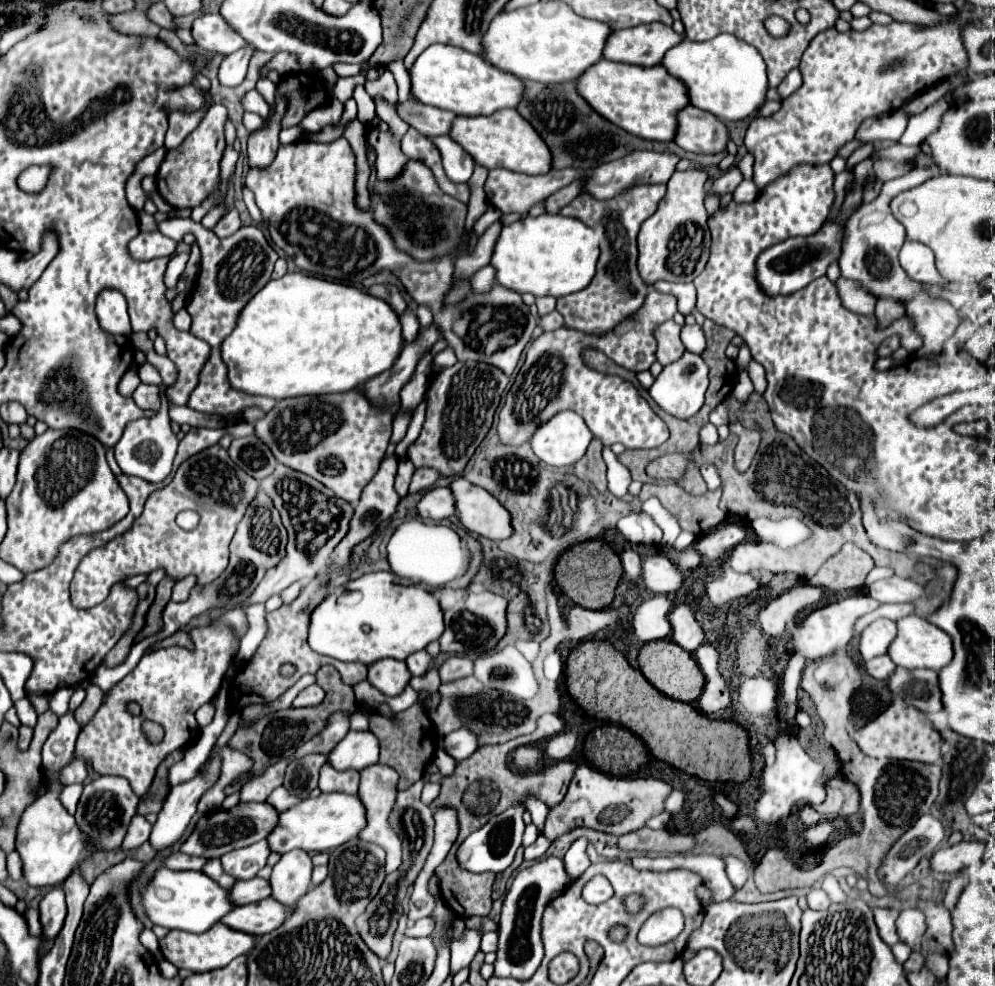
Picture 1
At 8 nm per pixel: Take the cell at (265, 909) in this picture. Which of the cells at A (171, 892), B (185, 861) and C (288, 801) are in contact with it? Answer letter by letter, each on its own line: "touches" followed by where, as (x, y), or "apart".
A: touches (227, 913)
B: apart
C: apart

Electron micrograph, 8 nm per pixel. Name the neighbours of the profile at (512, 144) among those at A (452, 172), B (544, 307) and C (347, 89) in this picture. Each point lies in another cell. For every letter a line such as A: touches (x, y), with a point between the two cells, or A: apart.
A: touches (463, 148)
B: apart
C: apart

